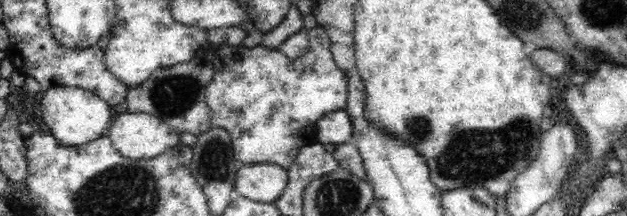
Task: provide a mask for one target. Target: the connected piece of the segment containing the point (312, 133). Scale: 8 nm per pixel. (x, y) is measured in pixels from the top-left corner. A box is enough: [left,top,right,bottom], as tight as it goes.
[206,26,347,169]

